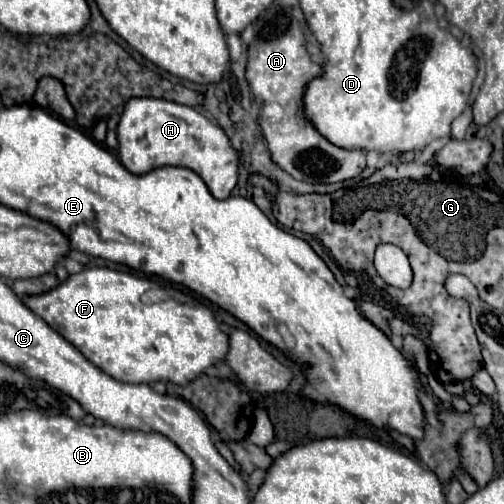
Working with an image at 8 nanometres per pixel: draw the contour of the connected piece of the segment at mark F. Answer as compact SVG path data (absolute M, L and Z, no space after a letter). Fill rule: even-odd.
M88 267L82 273L70 275L64 283L60 283L48 293L24 297L24 303L66 341L70 341L88 361L92 361L98 369L122 383L170 381L178 385L188 385L196 381L208 367L222 363L230 349L228 335L220 329L214 311L196 295L184 293L174 287L162 287L152 279L136 277L126 271L116 271L108 267ZM156 289L158 299L150 301L150 297L146 295Z

